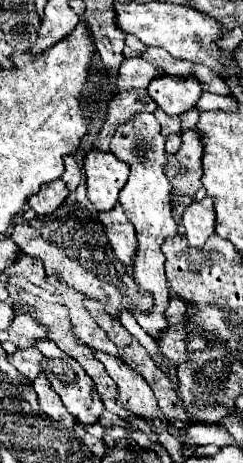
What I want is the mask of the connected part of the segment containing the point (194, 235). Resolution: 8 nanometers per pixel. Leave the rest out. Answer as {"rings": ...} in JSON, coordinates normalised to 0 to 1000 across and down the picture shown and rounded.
{"rings":[[[844,425],[835,434],[794,434],[753,460],[753,486],[770,495],[761,512],[786,533],[827,533],[852,512],[885,503],[885,456],[877,430]]]}

